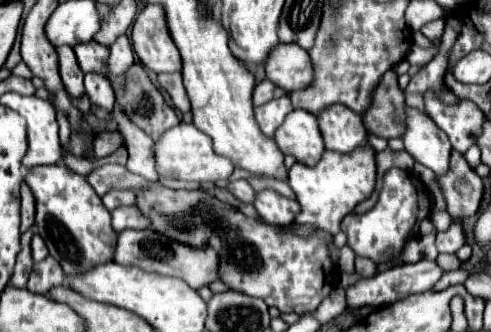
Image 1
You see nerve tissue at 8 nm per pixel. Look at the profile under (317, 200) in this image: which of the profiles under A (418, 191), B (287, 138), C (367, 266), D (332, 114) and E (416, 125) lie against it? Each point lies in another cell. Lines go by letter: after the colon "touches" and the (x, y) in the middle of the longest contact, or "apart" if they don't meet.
A: touches (342, 219)
B: touches (314, 163)
C: apart
D: touches (347, 152)
E: apart

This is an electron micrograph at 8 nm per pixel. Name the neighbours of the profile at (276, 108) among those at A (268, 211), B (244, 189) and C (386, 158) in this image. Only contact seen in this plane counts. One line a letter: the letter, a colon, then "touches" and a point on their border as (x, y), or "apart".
A: apart
B: apart
C: apart

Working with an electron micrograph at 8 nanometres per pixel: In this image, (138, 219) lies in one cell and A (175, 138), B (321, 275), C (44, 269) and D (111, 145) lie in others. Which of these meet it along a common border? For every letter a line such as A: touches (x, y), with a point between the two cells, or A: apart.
A: apart
B: touches (144, 214)
C: apart
D: apart

